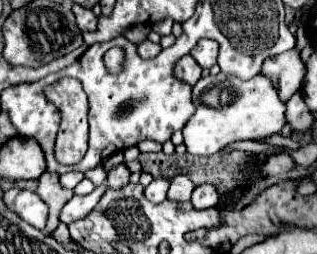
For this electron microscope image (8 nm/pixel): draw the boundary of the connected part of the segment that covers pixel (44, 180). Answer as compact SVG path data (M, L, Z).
M44 172L40 178L38 178L38 194L40 198L48 204L50 208L50 214L54 214L54 218L58 218L62 206L74 196L74 190L66 190L66 188L60 188L60 182L58 182L58 174L56 172Z

